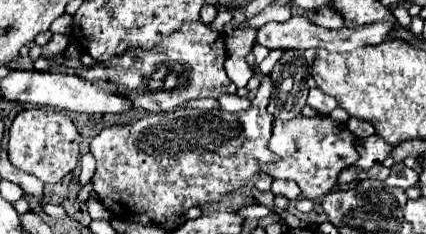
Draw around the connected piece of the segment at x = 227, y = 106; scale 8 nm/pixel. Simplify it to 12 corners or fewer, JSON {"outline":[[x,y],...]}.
{"outline":[[236,94],[218,98],[220,108],[228,112],[242,112],[250,106],[248,98]]}

